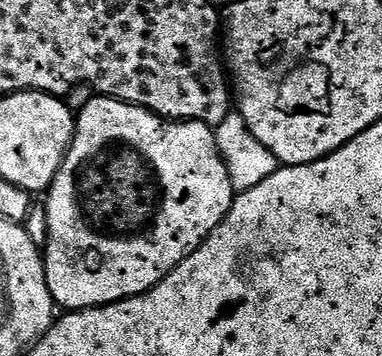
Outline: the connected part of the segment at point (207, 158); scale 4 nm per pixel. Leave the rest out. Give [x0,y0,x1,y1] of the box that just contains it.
[42,96,234,311]

